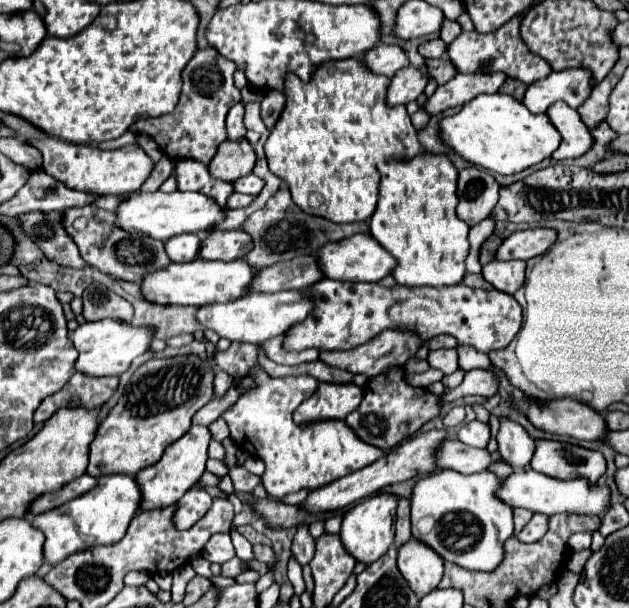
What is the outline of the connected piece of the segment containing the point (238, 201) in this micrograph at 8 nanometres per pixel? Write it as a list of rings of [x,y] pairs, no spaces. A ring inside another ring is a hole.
[[[235,193],[231,195],[231,199],[227,201],[229,209],[239,209],[239,207],[247,207],[257,199],[257,195],[243,195],[243,193]]]

